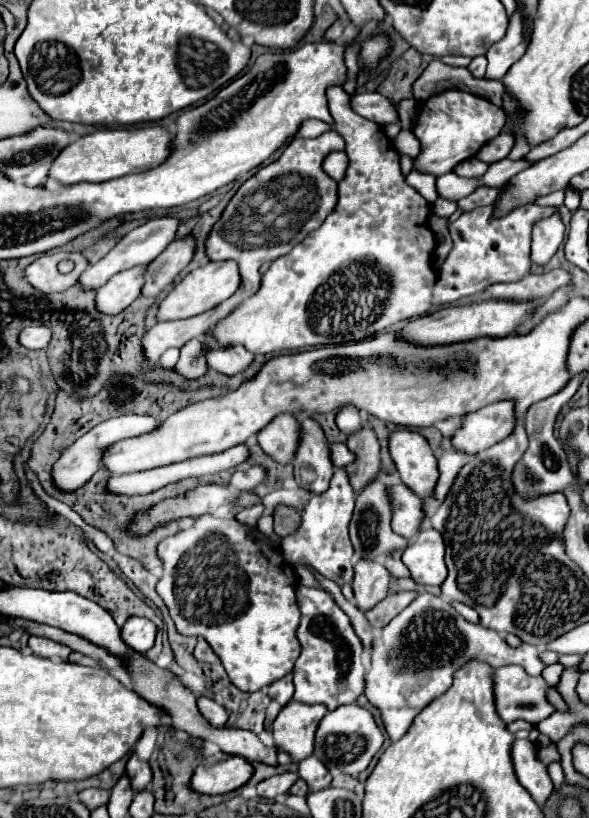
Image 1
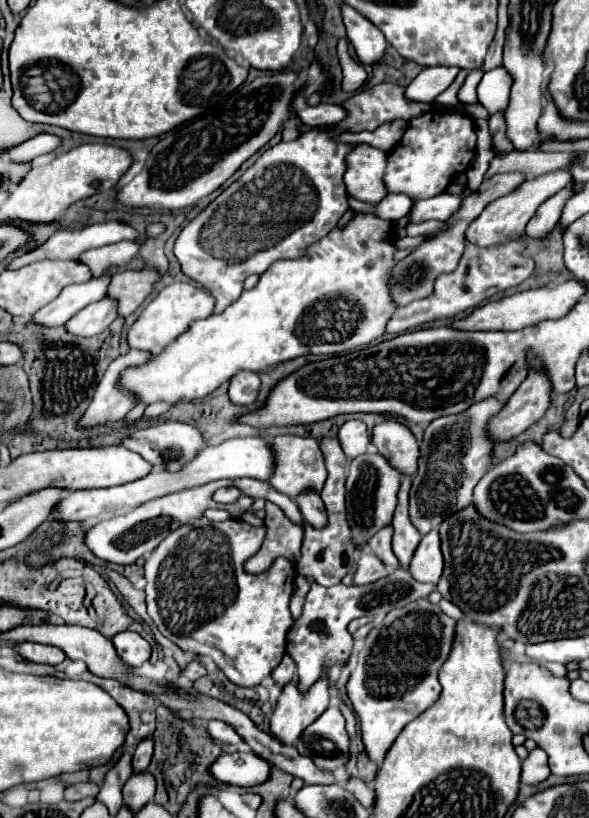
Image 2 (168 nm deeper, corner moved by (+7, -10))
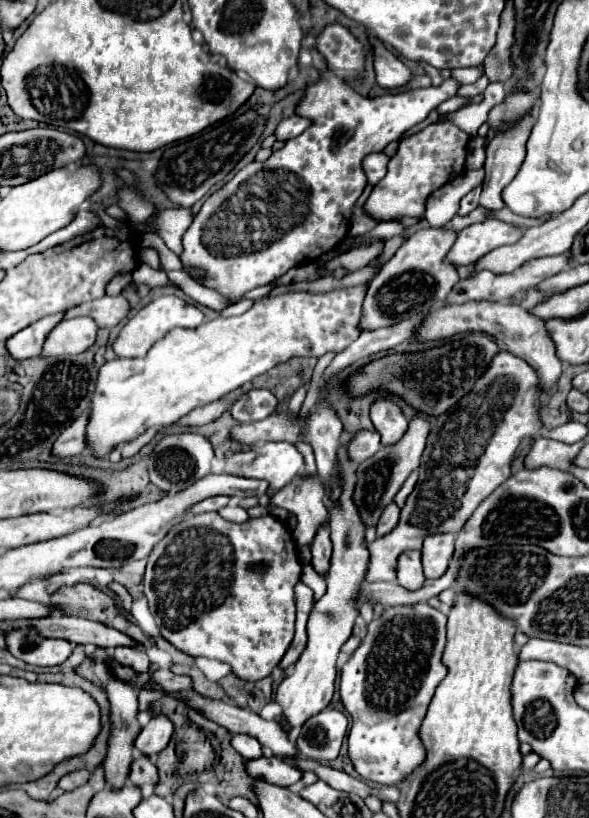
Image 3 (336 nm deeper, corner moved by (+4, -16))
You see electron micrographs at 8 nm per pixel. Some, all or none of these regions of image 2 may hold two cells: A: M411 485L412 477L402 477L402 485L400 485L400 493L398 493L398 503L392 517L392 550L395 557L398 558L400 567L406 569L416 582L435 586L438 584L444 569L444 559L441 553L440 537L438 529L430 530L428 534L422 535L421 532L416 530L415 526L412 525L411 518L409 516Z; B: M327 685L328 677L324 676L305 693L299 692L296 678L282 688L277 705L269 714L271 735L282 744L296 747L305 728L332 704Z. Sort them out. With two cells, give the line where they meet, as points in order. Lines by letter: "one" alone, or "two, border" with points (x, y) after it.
A: two, border (422, 535), (410, 557), (407, 568)
B: one

